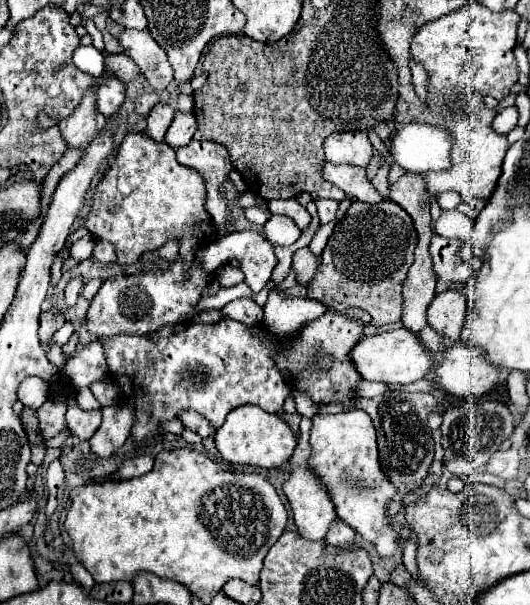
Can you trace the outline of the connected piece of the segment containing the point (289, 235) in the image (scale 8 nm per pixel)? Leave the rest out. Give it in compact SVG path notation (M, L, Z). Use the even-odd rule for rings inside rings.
M271 216L271 220L263 226L263 230L265 238L273 246L289 246L301 236L295 222L291 222L291 218L287 216Z

